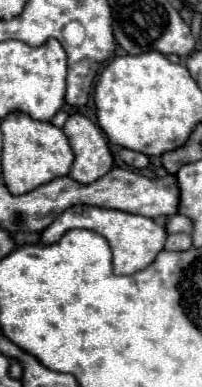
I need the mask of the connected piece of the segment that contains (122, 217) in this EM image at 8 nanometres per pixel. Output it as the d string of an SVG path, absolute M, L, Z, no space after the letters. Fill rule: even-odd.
M75 205L67 211L63 211L63 215L59 215L49 227L45 227L39 233L41 243L49 245L49 243L59 241L67 229L89 229L89 231L95 231L101 237L105 237L111 247L111 253L113 253L113 263L115 263L117 275L131 275L131 273L145 269L157 257L157 253L163 249L165 239L167 239L165 229L149 217L131 215L131 213L115 211L115 209L91 207L91 205Z

